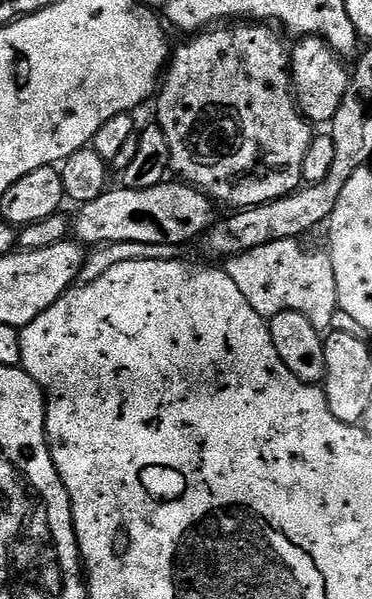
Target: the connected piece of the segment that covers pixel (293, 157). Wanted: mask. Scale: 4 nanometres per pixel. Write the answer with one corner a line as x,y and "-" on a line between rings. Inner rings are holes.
239,21
234,25
219,25
214,29
204,29
192,34
188,43
174,48
171,61
167,64
166,72
157,92
159,99
159,119
157,125
165,133
169,141
171,154
171,170
184,183
198,187
211,196
216,204
231,207
227,209
246,209
280,199
299,190
303,183
301,165
305,165
305,153
309,153
309,145
313,138
312,124
308,123
299,110
299,102
295,100
295,85
291,82
291,56
288,44
283,44
284,36
274,26
264,25
259,21

